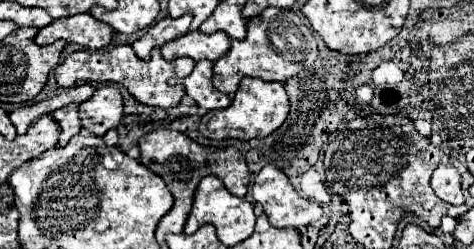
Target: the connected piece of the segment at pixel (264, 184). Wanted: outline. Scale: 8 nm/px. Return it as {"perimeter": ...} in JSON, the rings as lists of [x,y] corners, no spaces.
{"perimeter":[[[265,165],[251,187],[253,199],[263,205],[273,227],[305,227],[321,217],[319,205],[299,197],[289,177],[271,165]]]}

